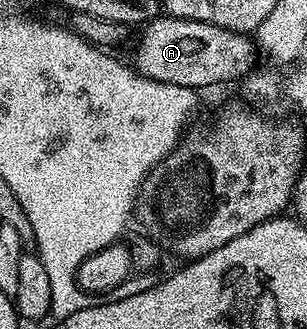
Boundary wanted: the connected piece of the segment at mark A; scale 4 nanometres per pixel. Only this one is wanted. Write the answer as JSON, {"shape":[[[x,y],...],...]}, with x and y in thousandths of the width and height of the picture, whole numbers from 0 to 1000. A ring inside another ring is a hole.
{"shape":[[[511,49],[459,91],[469,94],[443,128],[436,207],[463,231],[541,255],[580,255],[593,267],[651,280],[661,277],[661,261],[704,261],[713,249],[756,249],[765,237],[792,240],[840,188],[840,140],[811,106],[710,85],[697,73],[557,49]]]}

